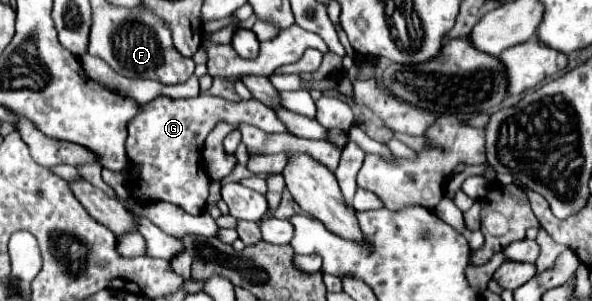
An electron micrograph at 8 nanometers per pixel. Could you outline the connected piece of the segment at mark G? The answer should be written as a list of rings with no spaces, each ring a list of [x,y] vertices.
[[[199,94],[197,98],[185,100],[157,96],[143,104],[143,114],[137,114],[127,126],[127,156],[133,164],[143,166],[141,176],[133,180],[133,198],[163,200],[181,206],[189,214],[201,214],[205,210],[211,184],[203,166],[203,144],[207,134],[219,122],[227,122],[233,128],[239,128],[239,124],[251,124],[263,132],[287,132],[287,126],[279,120],[279,116],[255,98],[233,102],[213,94]]]

